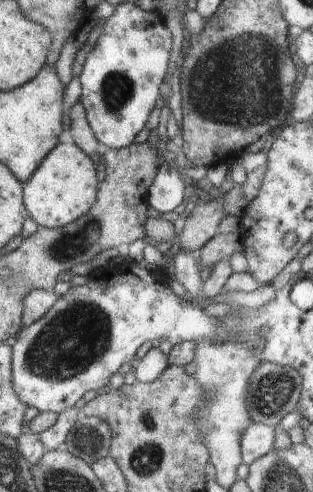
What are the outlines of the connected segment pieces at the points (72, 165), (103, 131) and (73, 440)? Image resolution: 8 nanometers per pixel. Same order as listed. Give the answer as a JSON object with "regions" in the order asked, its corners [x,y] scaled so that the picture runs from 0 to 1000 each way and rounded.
{"regions":[[[[214,285],[147,319],[99,366],[77,374],[77,409],[93,441],[118,457],[192,465],[278,437],[304,421],[307,390],[316,388],[300,329],[236,289]]],[[[428,4],[383,6],[326,53],[307,93],[281,106],[262,150],[259,211],[307,287],[345,303],[409,299],[460,260],[537,146],[550,69],[508,20],[466,22]]],[[[256,843],[208,896],[214,919],[294,943],[348,925],[355,880],[335,856]]]]}

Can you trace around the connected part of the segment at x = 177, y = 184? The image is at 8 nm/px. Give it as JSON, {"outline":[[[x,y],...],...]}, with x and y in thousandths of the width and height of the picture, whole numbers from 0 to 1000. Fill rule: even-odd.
{"outline":[[[540,325],[511,337],[482,384],[482,419],[511,435],[553,429],[588,411],[588,376],[562,335]]]}

